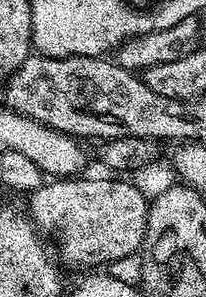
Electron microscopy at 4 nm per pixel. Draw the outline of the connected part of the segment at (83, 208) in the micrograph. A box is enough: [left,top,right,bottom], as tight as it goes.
[28,177,150,268]

